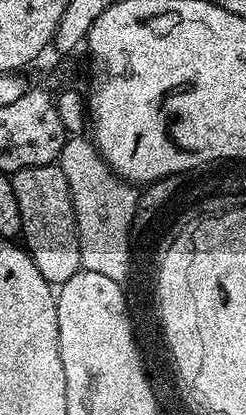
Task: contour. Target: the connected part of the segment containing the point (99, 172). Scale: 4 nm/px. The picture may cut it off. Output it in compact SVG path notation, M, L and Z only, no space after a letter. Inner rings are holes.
M77 138L70 139L61 151L59 167L67 174L67 186L71 190L82 269L104 274L112 280L128 281L131 271L129 235L132 220L139 216L138 189L128 180L122 180L106 164L92 142L80 144Z

